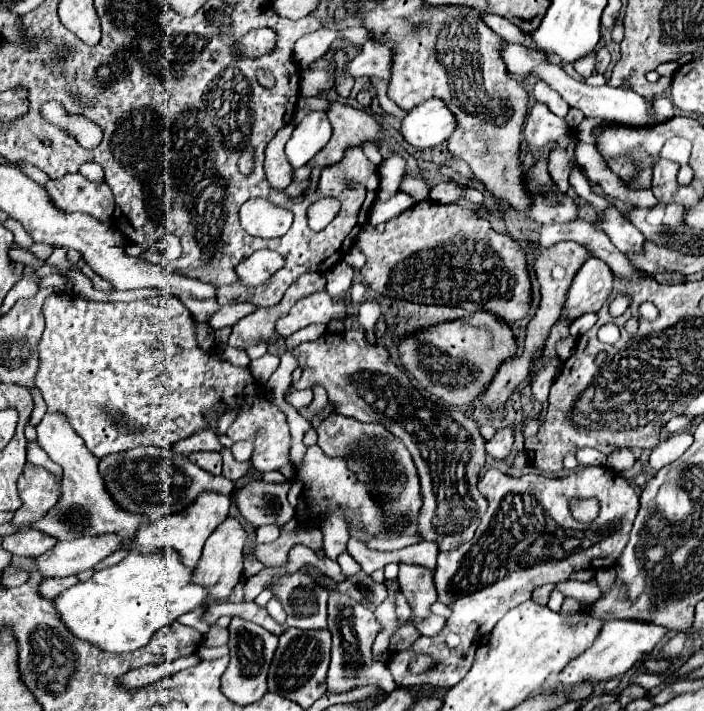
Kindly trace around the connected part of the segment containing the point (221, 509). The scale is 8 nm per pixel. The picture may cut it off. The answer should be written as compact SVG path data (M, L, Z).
M205 493L201 495L201 499L197 499L197 503L193 503L193 507L187 507L177 515L169 515L161 521L141 527L141 531L137 531L137 537L133 541L133 549L137 553L157 553L159 549L165 549L165 551L177 553L185 567L195 567L207 537L227 519L229 505L231 505L231 499L225 499L223 495Z

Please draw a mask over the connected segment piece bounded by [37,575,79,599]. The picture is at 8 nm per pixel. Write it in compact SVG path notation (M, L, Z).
M59 577L59 579L43 579L37 587L39 595L45 597L45 599L55 599L61 591L65 591L67 587L71 587L73 583L77 583L79 579L77 577Z

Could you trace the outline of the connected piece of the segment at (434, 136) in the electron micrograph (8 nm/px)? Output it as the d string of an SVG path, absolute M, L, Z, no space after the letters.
M431 99L417 105L403 117L401 135L409 145L425 149L449 139L455 127L457 125L453 113L445 107L445 103L441 103L439 99Z

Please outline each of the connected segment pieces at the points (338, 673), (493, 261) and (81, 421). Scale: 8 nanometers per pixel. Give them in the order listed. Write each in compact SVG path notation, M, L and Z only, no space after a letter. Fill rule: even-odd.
M329 591L327 601L327 619L329 619L329 631L333 635L333 647L331 647L331 665L327 671L327 687L329 691L347 691L357 685L375 683L385 693L391 693L397 685L393 683L393 677L389 671L385 671L385 663L373 661L371 657L371 645L377 637L377 633L383 629L381 623L375 619L371 611L361 607L357 601L353 601L347 595L341 595L337 591Z
M421 201L389 219L381 233L375 227L363 227L355 247L367 255L363 279L381 295L423 305L453 305L471 313L489 311L505 323L529 311L531 283L519 243L493 231L487 219L465 205Z
M53 293L45 299L43 313L45 329L39 341L41 367L35 383L43 393L47 411L63 413L95 457L103 459L143 445L173 449L177 441L197 431L211 429L207 413L235 411L229 437L233 441L253 441L251 463L259 471L273 471L289 463L291 435L285 413L265 397L263 387L247 367L235 367L221 359L215 349L203 351L199 347L191 313L179 299L171 295L153 295L130 303L102 303L83 299L75 293ZM169 345L179 347L181 353L163 355L161 349Z

